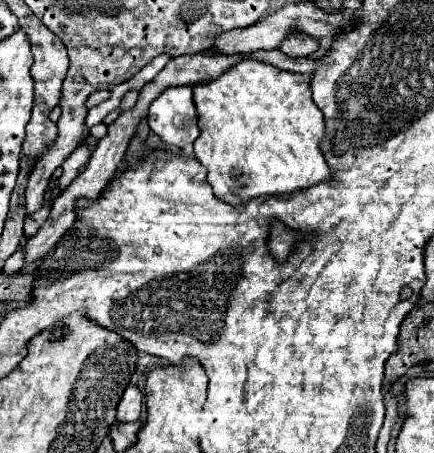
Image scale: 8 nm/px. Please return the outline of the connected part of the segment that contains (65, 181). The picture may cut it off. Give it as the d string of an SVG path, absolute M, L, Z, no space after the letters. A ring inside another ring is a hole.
M81 145L69 159L65 159L65 163L63 163L63 173L61 173L61 177L59 177L59 181L57 181L57 185L55 187L59 187L59 191L61 189L65 189L67 185L69 185L69 181L73 181L77 175L79 175L79 171L87 165L87 161L89 161L89 147L87 145Z

